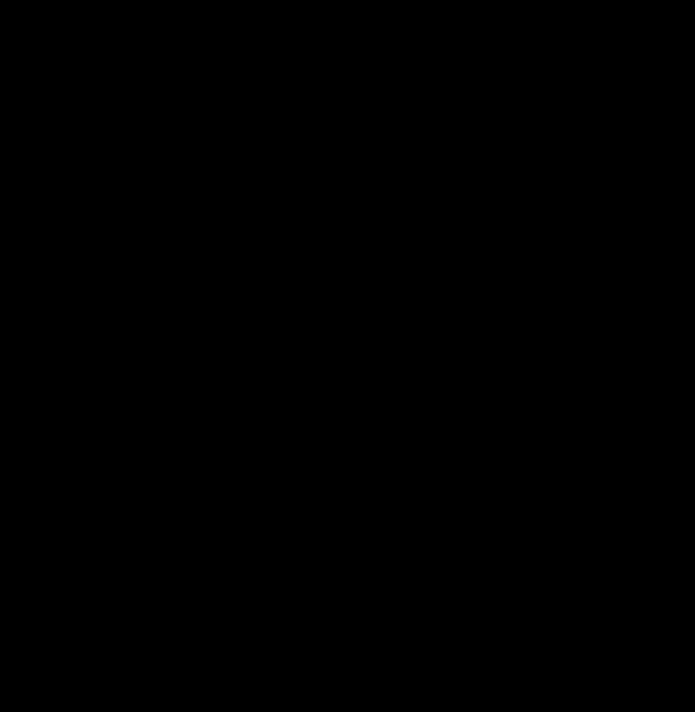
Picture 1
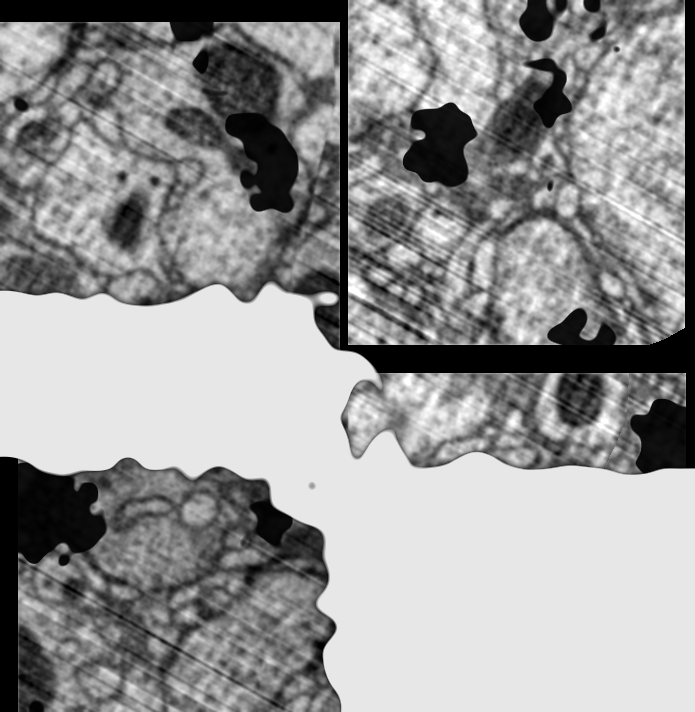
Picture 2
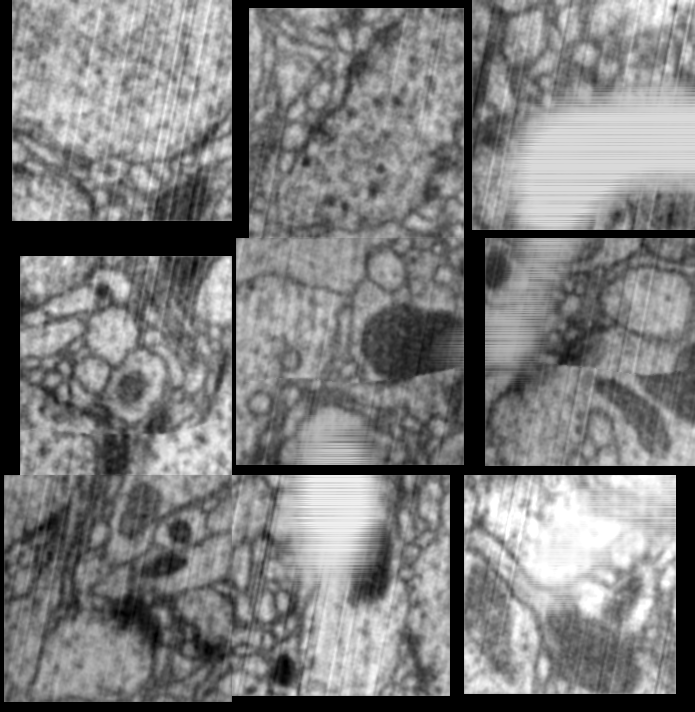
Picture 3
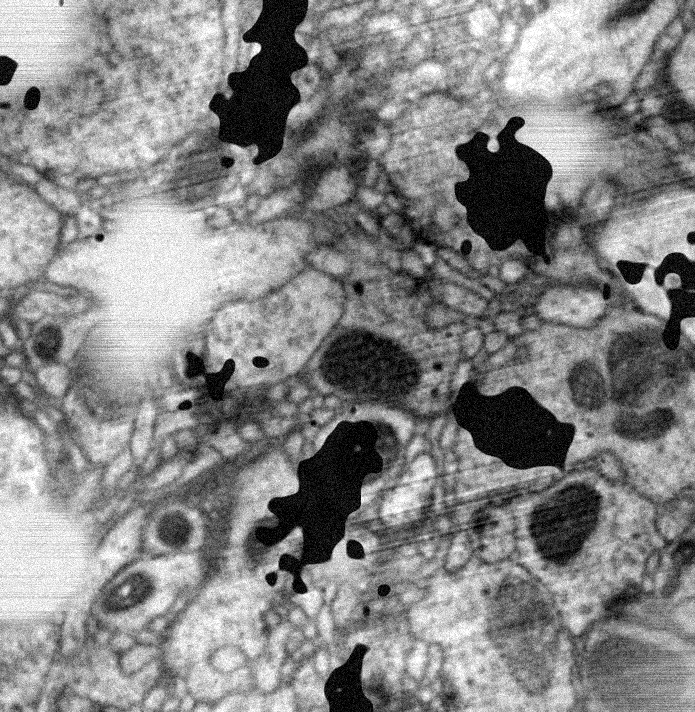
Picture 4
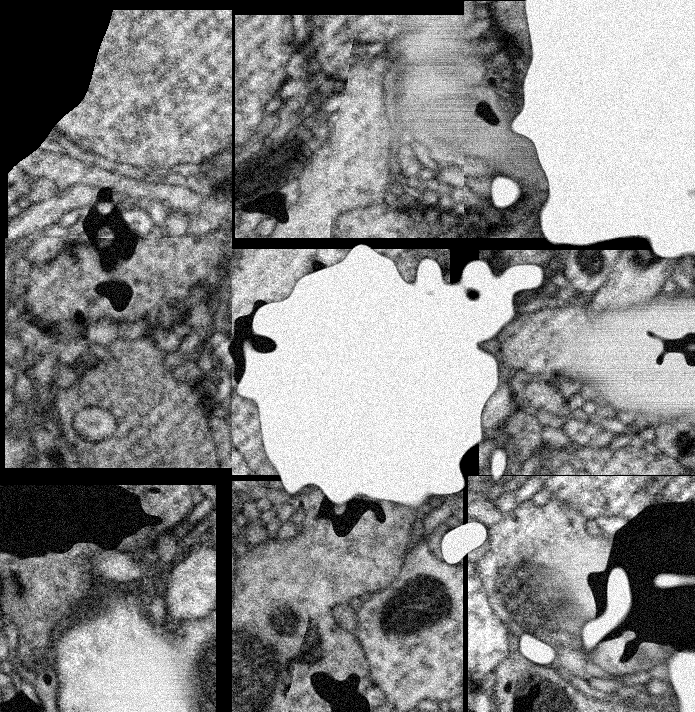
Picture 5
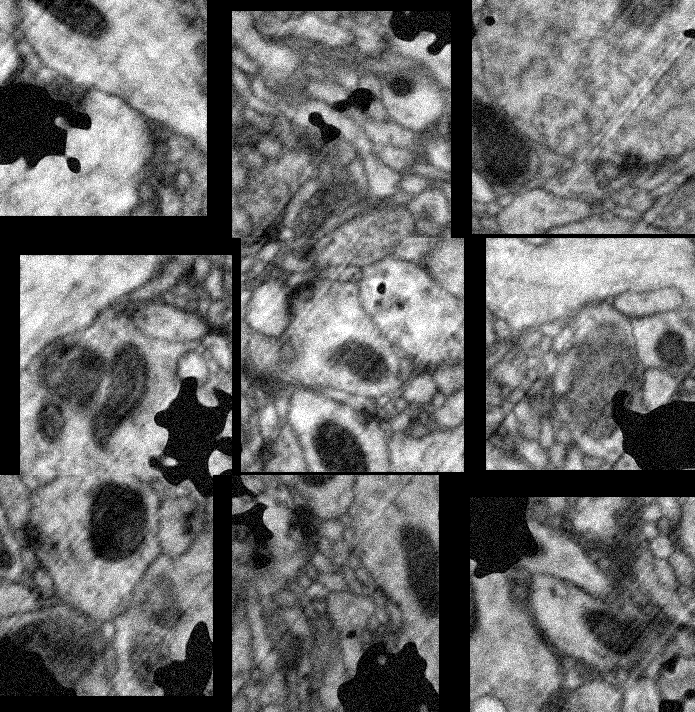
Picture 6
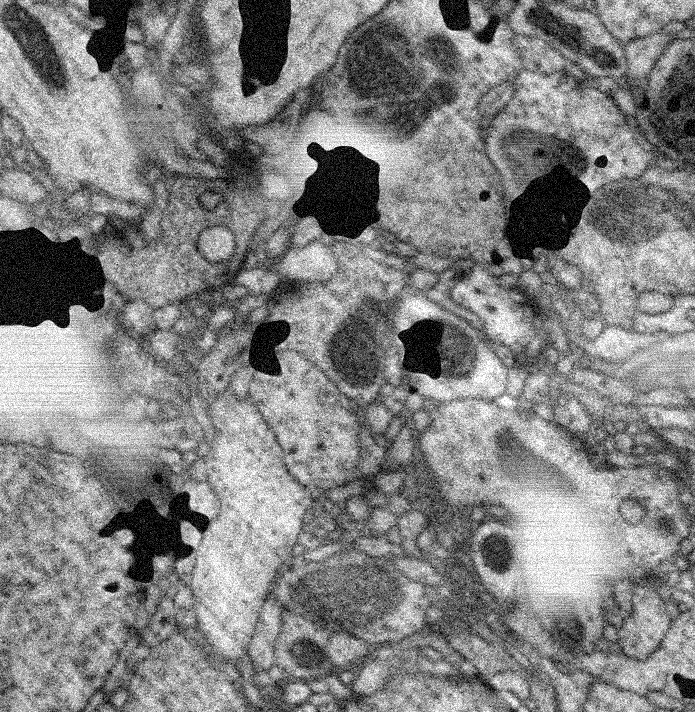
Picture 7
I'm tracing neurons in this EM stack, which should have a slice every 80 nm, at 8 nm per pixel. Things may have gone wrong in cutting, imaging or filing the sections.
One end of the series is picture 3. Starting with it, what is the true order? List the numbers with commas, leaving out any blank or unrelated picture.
3, 2, 5, 4, 7, 6

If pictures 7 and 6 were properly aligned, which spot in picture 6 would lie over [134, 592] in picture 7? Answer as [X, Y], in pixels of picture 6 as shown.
[614, 166]

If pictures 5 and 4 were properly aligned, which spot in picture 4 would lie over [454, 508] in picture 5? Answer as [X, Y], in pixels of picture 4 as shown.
[462, 516]

